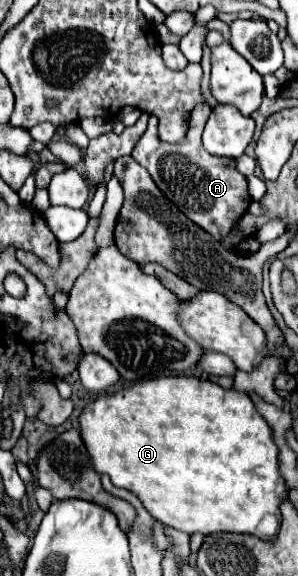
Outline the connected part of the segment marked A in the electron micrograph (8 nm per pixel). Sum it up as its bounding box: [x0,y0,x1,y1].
[132,103,250,241]

